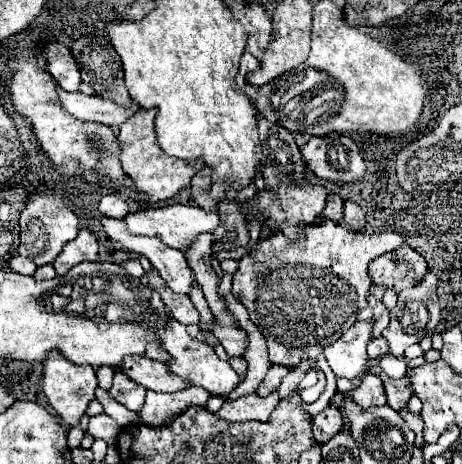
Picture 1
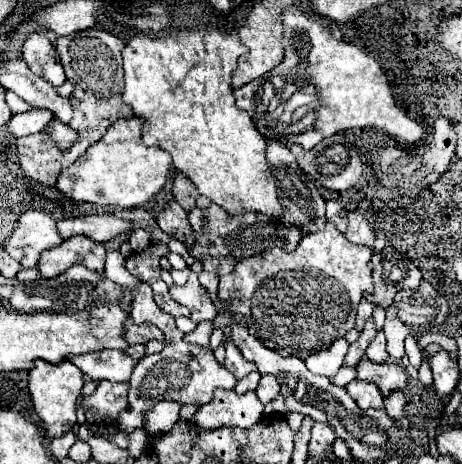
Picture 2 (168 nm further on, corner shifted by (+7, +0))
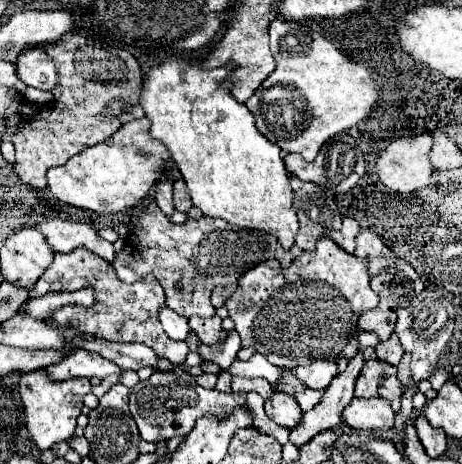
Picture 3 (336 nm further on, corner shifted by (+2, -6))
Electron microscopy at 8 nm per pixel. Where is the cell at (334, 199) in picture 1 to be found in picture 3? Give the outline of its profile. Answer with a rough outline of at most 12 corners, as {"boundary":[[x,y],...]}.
{"boundary":[[345,216],[341,230],[333,238],[349,254],[355,252],[359,224]]}

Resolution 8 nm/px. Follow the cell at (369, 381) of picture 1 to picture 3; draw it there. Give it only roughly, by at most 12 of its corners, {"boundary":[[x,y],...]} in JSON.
{"boundary":[[353,398],[343,410],[355,430],[389,430],[389,400]]}

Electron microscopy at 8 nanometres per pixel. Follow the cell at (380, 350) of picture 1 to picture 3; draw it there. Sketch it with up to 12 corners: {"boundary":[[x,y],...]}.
{"boundary":[[397,334],[375,346],[377,360],[397,366],[403,350]]}

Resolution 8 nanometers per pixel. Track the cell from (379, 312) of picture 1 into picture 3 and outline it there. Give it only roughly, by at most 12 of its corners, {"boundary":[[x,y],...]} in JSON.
{"boundary":[[363,352],[337,374],[321,402],[303,414],[289,440],[303,446],[341,424],[365,366]]}

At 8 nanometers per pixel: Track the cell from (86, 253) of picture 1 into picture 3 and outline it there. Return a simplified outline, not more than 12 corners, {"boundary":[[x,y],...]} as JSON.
{"boundary":[[87,248],[55,254],[31,290],[95,288],[91,308],[65,305],[59,324],[117,342],[141,342],[183,364],[151,274],[125,284]]}

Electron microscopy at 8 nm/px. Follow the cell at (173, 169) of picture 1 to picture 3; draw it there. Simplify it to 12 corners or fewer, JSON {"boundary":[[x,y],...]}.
{"boundary":[[149,120],[51,168],[53,196],[117,214],[163,176]]}

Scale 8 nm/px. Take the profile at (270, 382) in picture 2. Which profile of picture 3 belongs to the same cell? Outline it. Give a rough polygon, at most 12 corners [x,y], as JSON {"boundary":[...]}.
{"boundary":[[283,392],[265,400],[265,412],[289,430],[303,416],[297,400]]}

